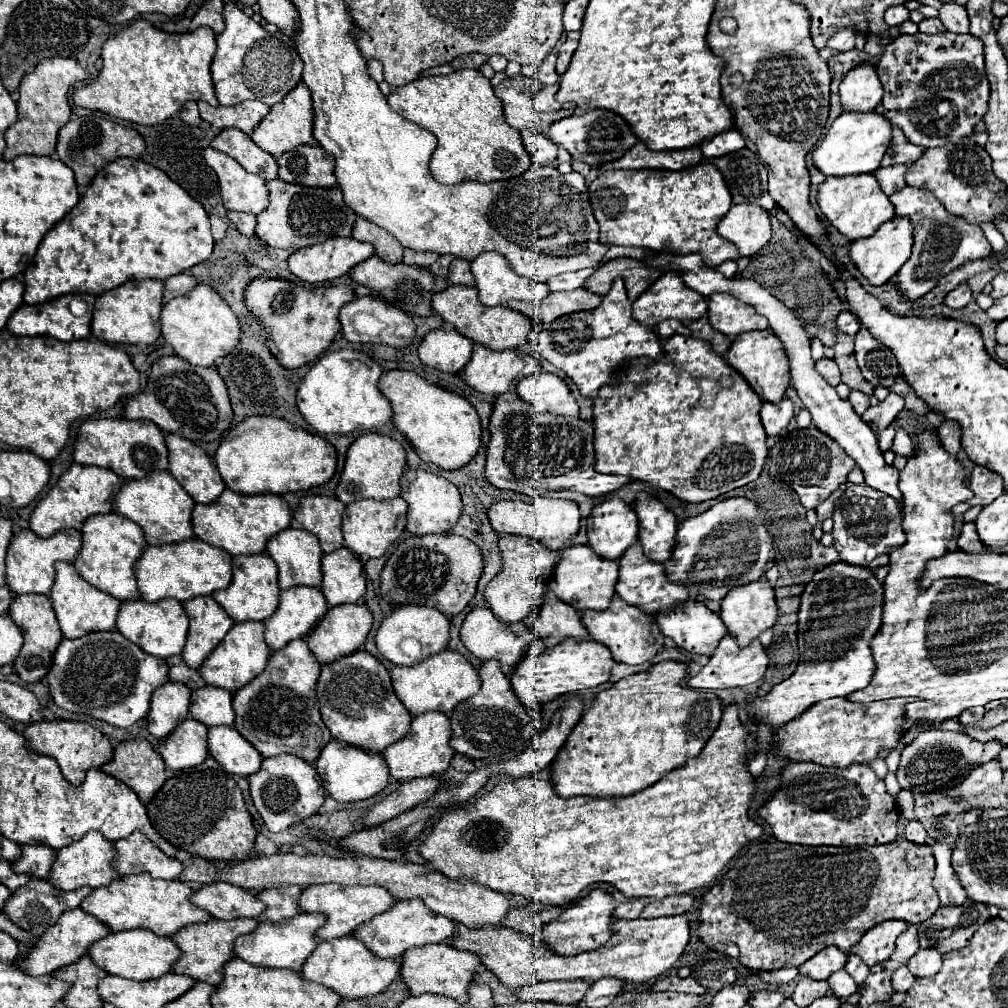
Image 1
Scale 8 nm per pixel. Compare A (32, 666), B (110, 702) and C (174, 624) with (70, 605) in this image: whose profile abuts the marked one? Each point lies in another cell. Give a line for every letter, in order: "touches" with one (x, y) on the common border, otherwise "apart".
A: touches (55, 616)
B: touches (89, 633)
C: touches (117, 615)

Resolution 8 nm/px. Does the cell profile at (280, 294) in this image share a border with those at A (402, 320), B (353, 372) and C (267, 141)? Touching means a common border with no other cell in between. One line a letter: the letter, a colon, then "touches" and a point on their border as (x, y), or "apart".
A: touches (338, 315)
B: touches (320, 357)
C: apart

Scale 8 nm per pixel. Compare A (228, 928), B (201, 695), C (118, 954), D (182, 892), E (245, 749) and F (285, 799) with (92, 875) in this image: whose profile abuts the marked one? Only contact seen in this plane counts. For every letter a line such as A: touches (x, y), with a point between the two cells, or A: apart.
A: apart
B: apart
C: apart
D: touches (109, 884)
E: apart
F: apart

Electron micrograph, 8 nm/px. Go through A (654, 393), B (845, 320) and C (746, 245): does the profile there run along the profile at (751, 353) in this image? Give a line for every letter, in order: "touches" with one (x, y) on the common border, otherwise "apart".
A: touches (743, 377)
B: apart
C: apart

